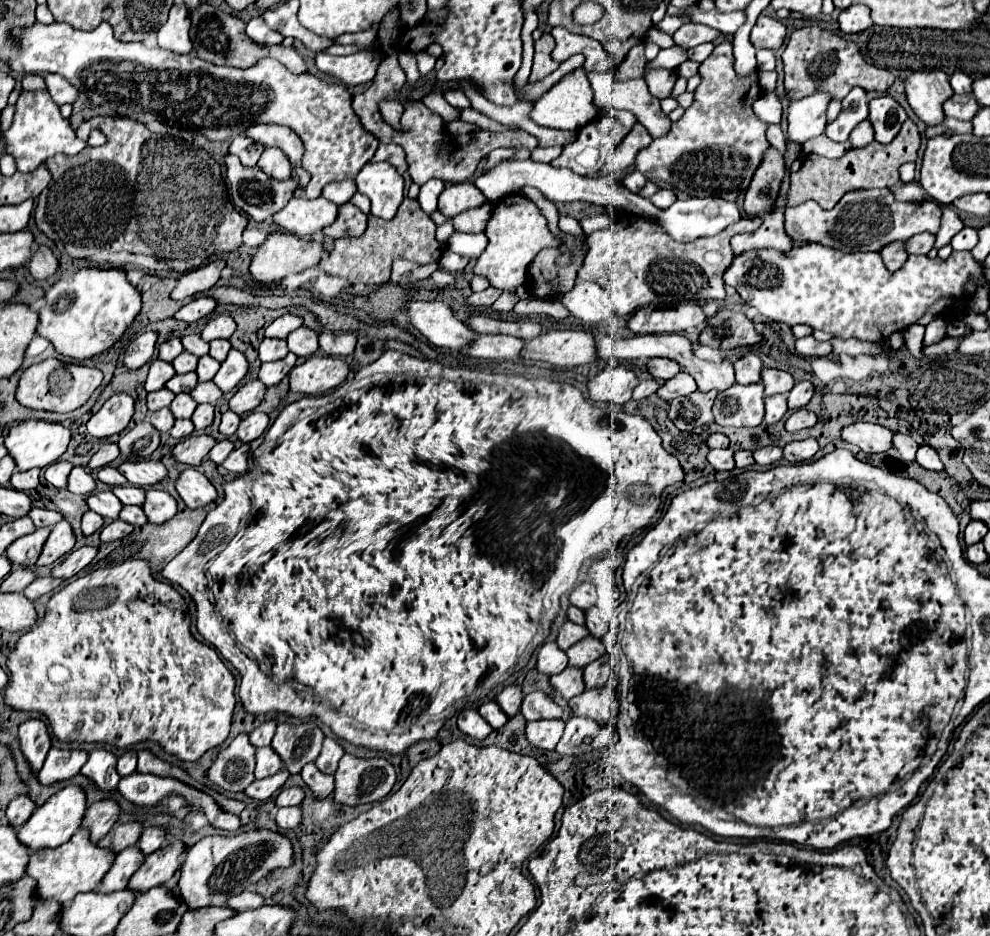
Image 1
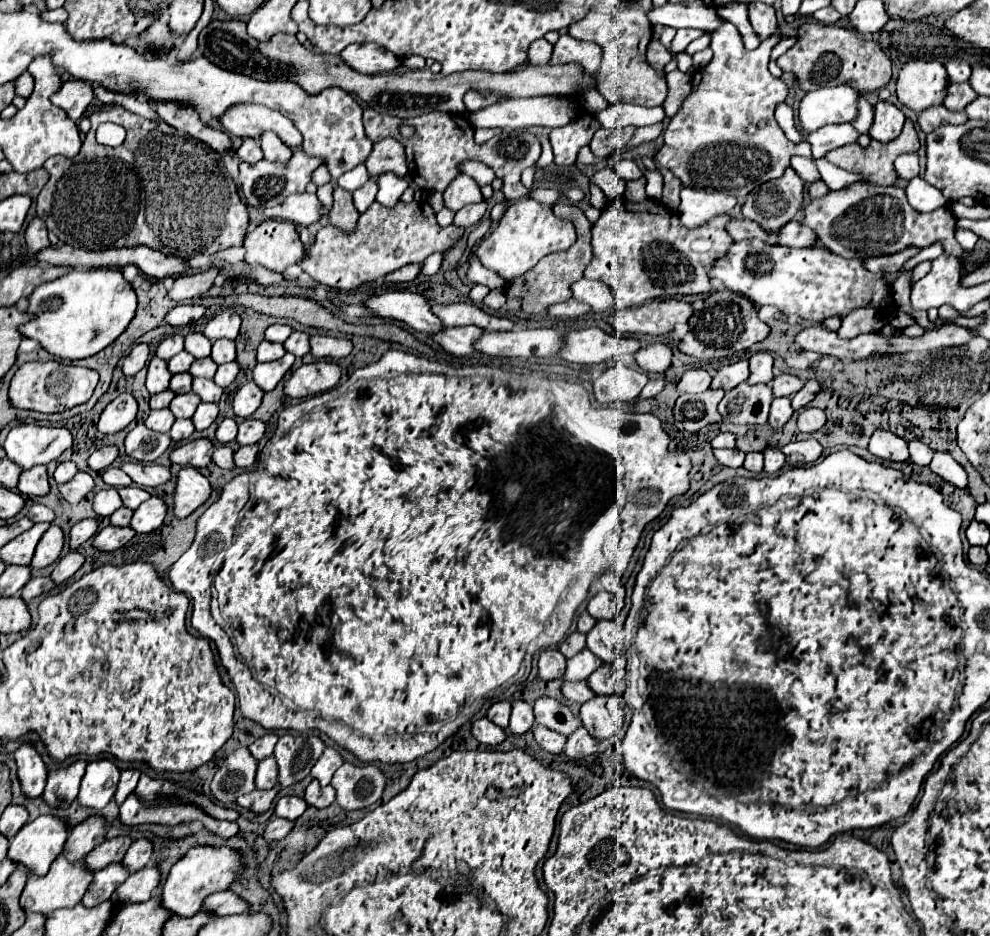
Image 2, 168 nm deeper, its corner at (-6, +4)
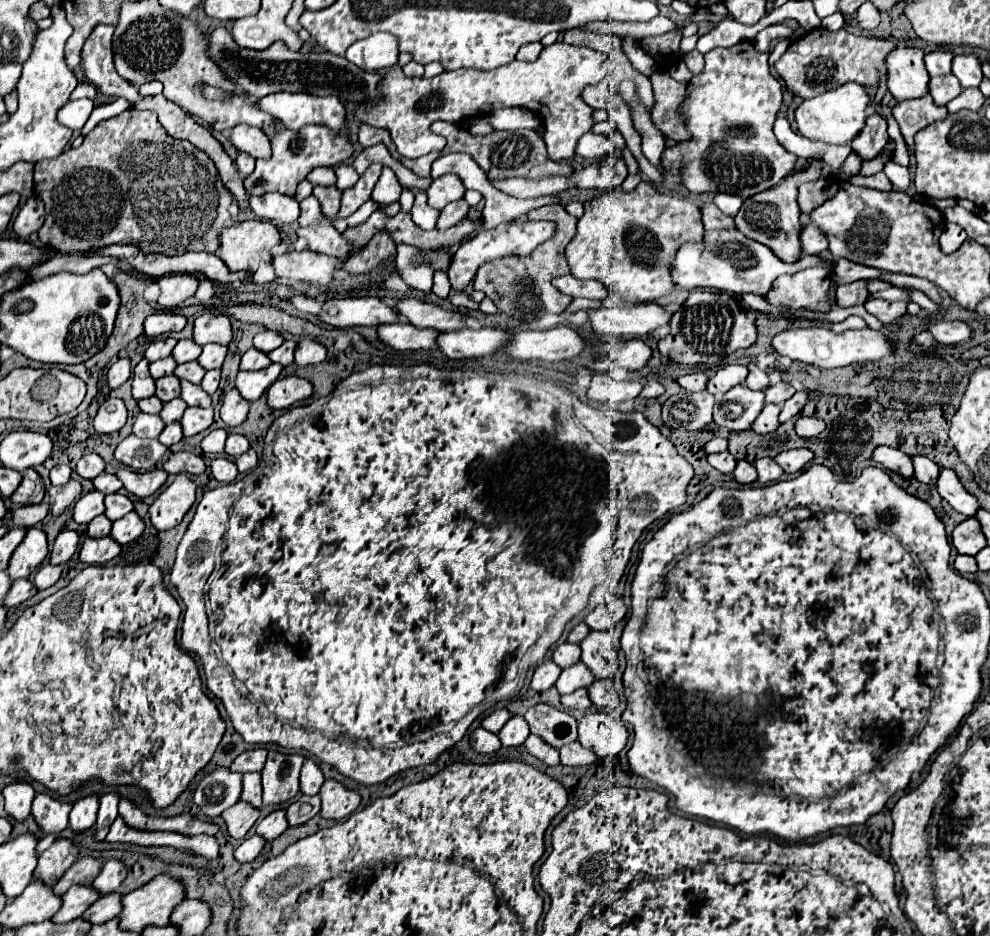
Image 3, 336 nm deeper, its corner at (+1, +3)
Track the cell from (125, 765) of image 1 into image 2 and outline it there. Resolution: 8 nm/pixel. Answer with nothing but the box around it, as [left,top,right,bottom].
[115,769,139,805]

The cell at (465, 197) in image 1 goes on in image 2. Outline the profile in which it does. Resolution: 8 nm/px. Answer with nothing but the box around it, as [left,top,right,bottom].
[443,175,483,211]

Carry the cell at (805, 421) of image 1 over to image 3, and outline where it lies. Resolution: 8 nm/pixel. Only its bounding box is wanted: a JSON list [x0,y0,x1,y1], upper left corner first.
[796,416,824,438]

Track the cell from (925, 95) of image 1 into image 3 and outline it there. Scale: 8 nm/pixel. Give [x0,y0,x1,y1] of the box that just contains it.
[886,48,930,102]

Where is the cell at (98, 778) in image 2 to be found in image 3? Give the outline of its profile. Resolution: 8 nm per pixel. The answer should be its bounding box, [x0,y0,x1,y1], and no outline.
[70,794,100,832]

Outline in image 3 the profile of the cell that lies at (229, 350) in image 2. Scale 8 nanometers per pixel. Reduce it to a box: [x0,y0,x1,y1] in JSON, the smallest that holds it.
[198,344,226,370]

